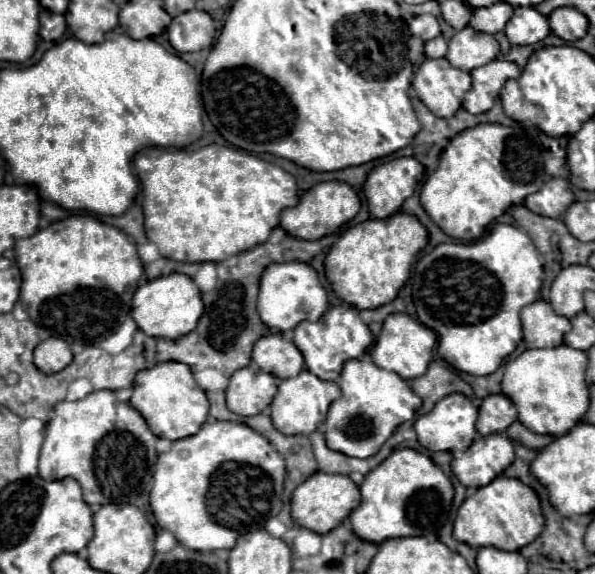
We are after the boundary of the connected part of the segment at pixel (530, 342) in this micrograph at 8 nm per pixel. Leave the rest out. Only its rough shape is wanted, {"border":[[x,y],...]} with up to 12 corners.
{"border":[[540,299],[520,313],[527,348],[562,345],[570,321]]}

